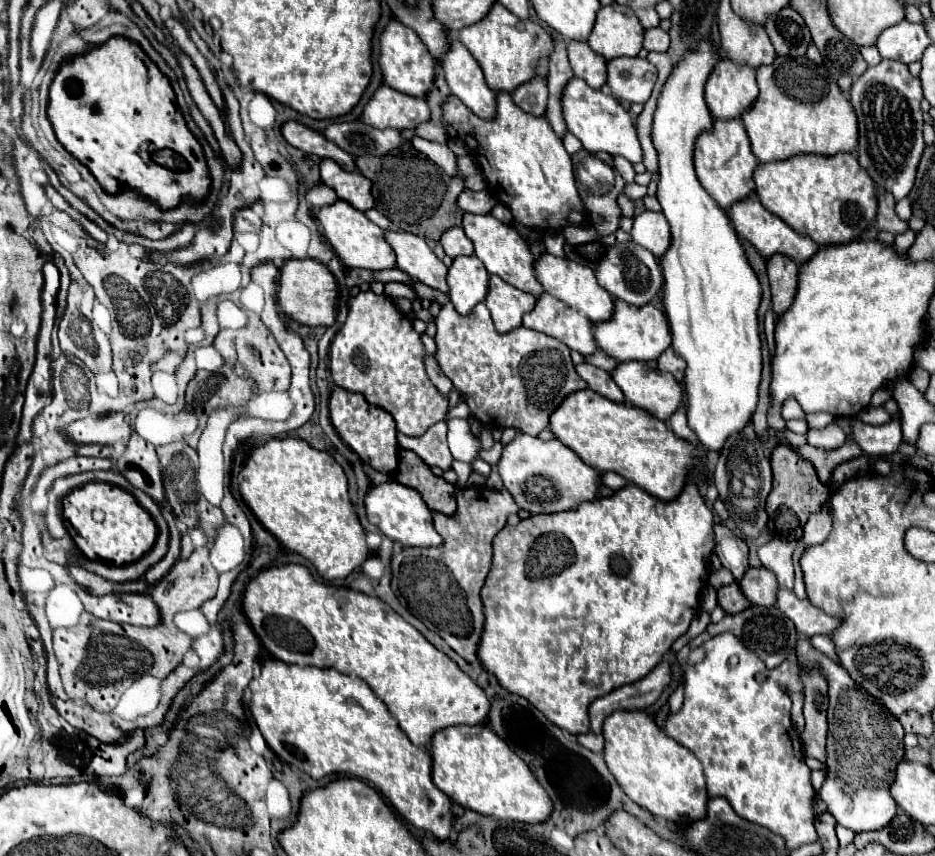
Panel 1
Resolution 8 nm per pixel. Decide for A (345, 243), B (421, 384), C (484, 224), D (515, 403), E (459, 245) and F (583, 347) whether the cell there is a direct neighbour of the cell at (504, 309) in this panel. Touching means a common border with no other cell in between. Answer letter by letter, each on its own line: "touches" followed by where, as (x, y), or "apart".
A: apart
B: apart
C: touches (514, 286)
D: touches (494, 323)
E: apart
F: touches (528, 311)

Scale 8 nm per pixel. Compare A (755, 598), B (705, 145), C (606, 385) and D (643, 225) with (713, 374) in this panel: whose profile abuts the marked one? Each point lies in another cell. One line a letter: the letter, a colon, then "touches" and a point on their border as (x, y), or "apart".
A: apart
B: touches (696, 173)
C: apart
D: touches (670, 233)

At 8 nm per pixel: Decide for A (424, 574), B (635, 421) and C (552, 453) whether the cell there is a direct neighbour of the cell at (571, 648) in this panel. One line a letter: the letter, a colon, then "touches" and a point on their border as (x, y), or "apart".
A: touches (480, 595)
B: touches (660, 497)
C: touches (564, 510)

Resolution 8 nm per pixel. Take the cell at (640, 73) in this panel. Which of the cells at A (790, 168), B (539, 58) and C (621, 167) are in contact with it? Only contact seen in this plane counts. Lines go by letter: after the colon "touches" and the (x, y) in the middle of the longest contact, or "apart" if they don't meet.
A: apart
B: apart
C: apart

